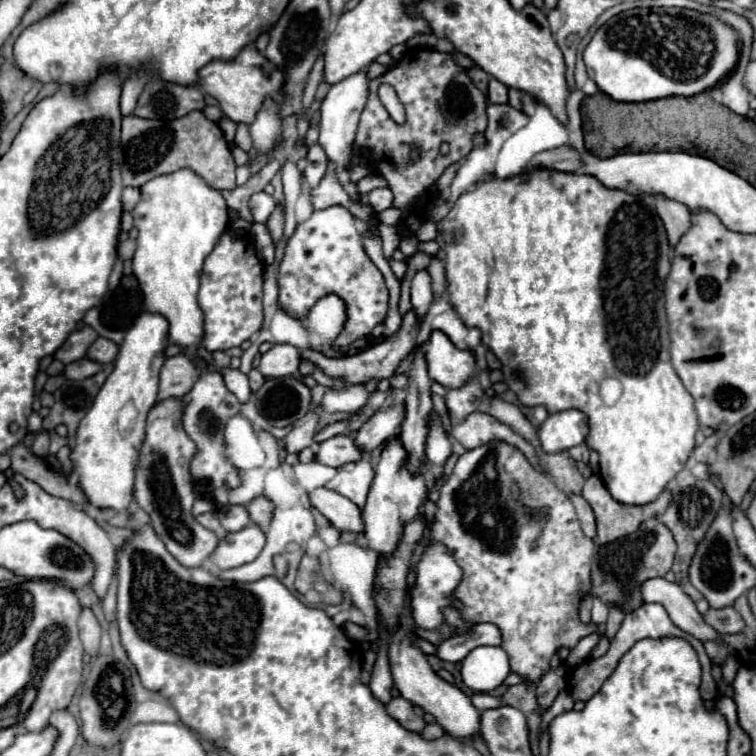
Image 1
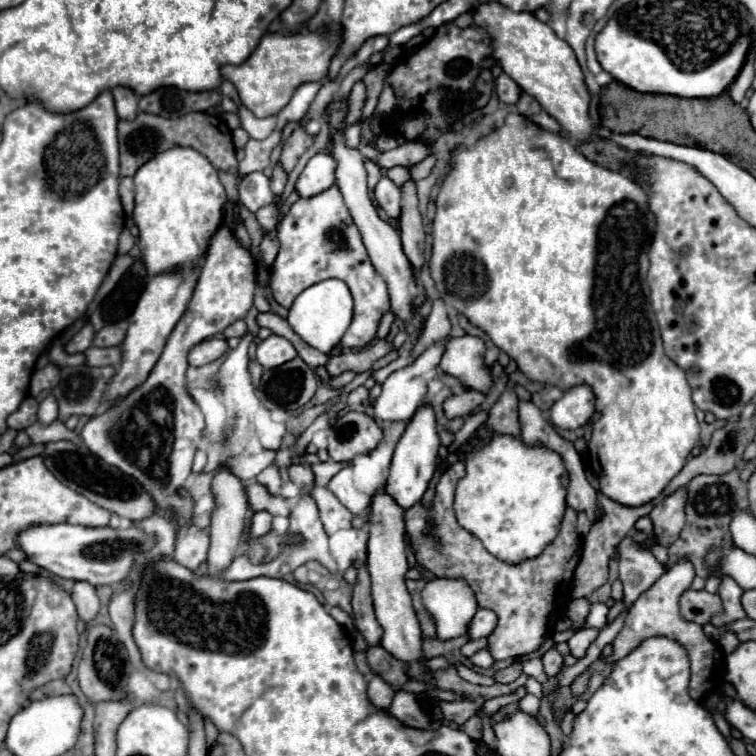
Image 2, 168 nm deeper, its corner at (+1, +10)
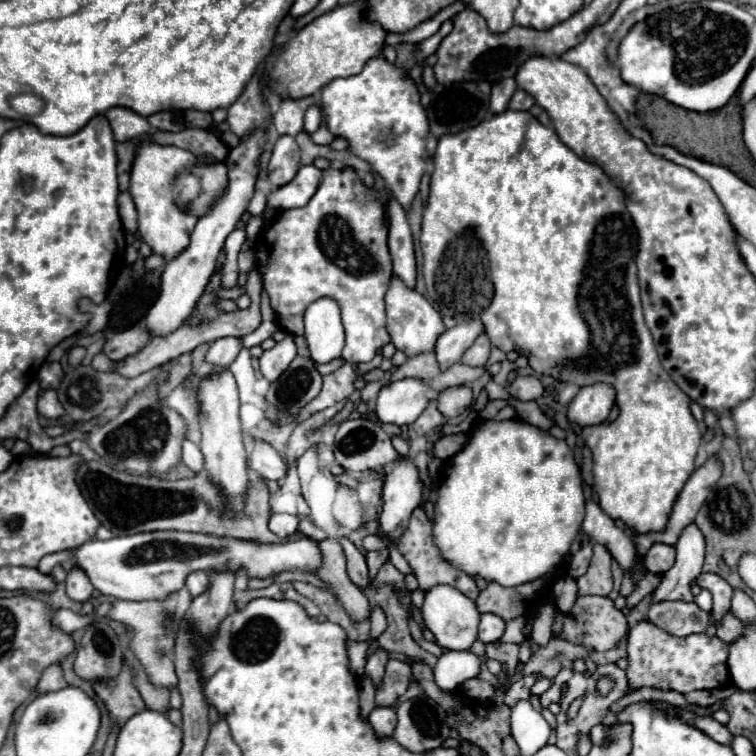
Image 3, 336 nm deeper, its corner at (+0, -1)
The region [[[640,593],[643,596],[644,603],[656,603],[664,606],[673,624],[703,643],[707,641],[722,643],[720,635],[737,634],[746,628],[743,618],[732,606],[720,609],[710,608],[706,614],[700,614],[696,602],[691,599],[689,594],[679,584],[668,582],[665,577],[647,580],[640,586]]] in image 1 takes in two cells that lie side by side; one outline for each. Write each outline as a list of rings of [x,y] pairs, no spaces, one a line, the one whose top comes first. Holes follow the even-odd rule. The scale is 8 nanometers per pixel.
[[[664,578],[649,579],[640,586],[644,603],[656,603],[664,606],[673,624],[691,634],[701,642],[722,643],[720,634],[704,622],[703,615],[697,610],[696,602],[679,584],[668,582]]]
[[[732,606],[713,609],[703,615],[704,622],[712,626],[720,635],[737,634],[746,628],[743,618]]]

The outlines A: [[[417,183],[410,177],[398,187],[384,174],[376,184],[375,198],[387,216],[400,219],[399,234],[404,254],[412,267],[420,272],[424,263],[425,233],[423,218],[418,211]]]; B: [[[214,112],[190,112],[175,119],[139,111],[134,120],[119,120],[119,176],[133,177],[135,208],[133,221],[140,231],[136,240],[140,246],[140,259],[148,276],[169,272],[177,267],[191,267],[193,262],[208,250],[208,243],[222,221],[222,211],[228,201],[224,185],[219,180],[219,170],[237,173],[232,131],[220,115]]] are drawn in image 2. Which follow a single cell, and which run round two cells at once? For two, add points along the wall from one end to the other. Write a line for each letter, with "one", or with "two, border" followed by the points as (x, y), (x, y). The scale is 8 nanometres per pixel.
A: two, border (399, 187), (400, 203), (400, 218)
B: two, border (218, 170), (193, 147), (174, 145), (152, 155), (133, 174), (133, 177)

